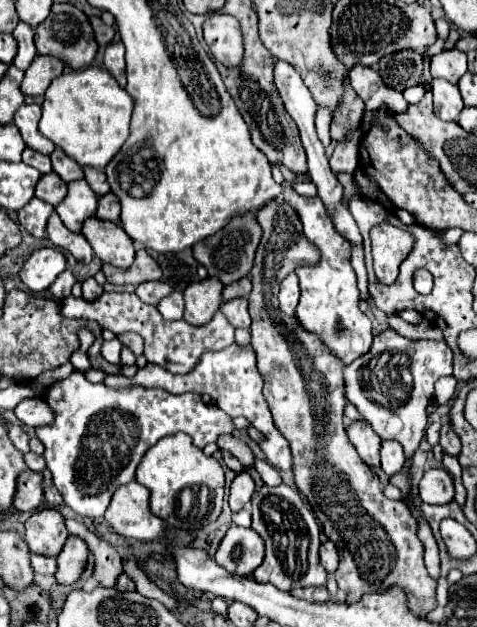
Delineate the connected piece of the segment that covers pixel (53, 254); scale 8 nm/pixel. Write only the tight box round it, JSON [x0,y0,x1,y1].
[19,247,67,293]

